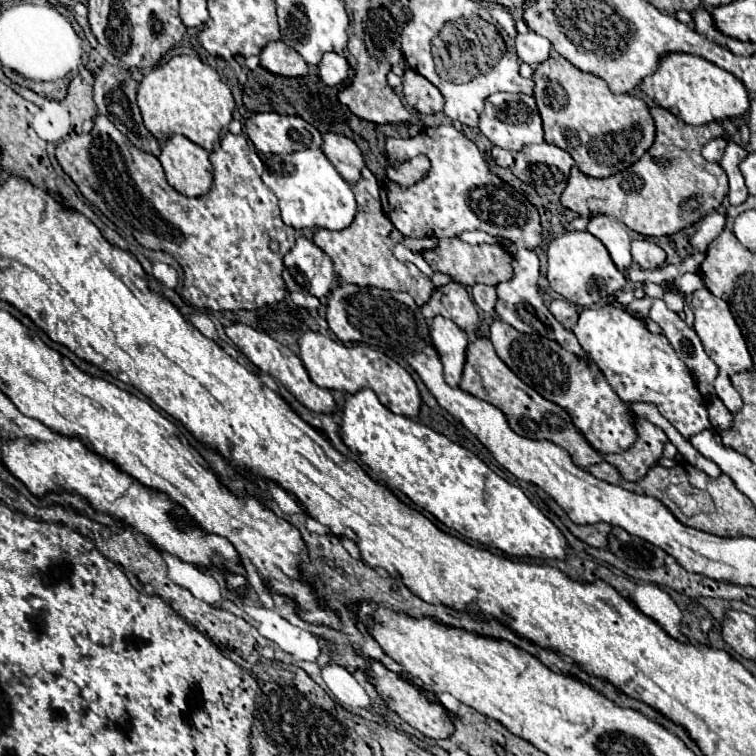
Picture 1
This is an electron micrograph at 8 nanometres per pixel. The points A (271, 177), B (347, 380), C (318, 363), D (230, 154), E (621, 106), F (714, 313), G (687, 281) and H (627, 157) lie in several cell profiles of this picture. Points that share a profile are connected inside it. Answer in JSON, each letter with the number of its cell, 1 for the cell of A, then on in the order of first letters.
{"A":1,"B":2,"C":2,"D":3,"E":4,"F":5,"G":6,"H":4}

